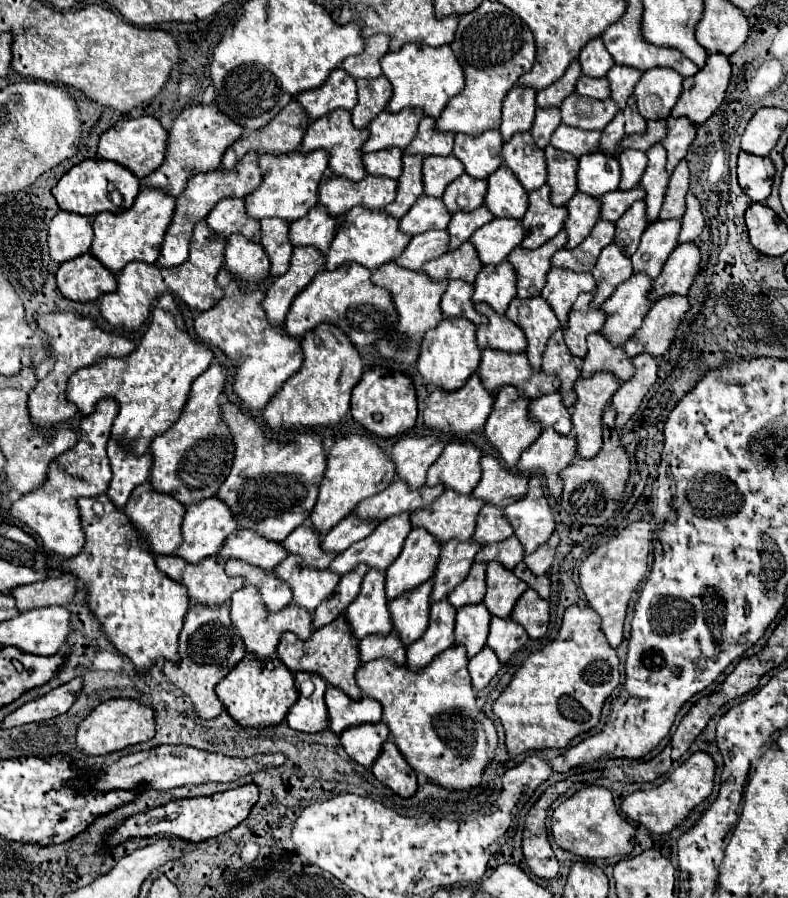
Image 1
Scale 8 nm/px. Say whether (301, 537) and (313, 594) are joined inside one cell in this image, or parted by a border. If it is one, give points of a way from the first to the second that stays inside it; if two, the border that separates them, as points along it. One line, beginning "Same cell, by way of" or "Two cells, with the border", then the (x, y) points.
Two cells, with the border (289, 555), (297, 556), (299, 558), (299, 561), (302, 563), (302, 566), (307, 566), (308, 568), (313, 568), (314, 570), (329, 569)

